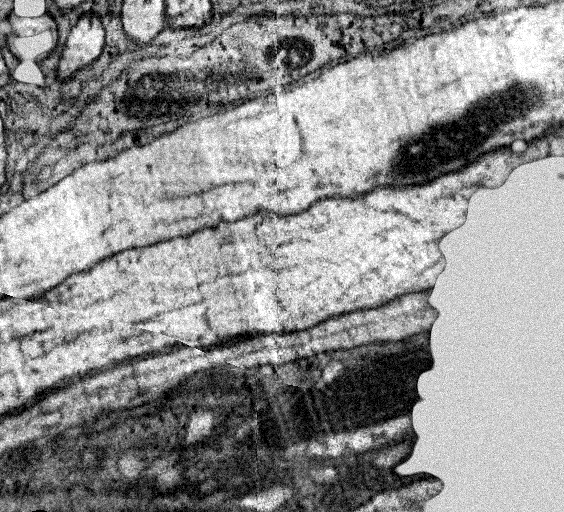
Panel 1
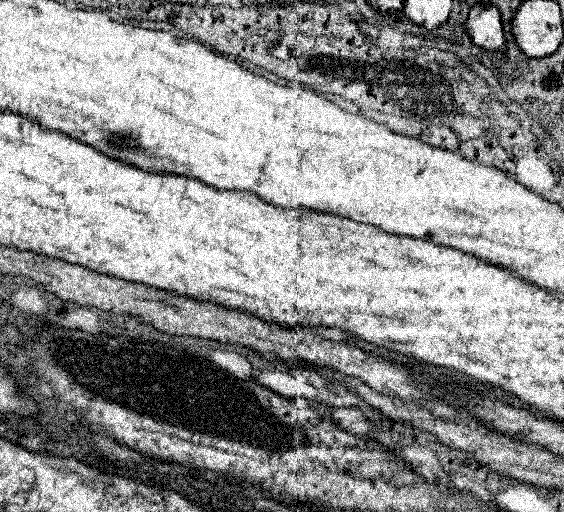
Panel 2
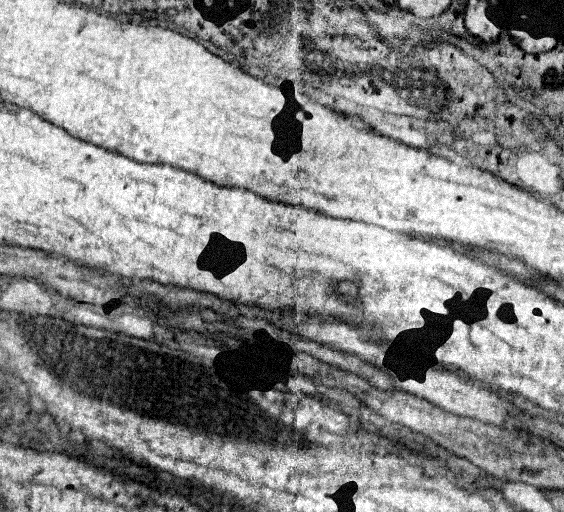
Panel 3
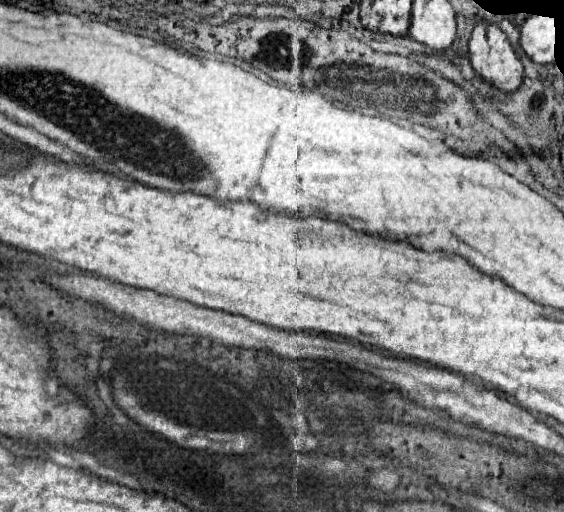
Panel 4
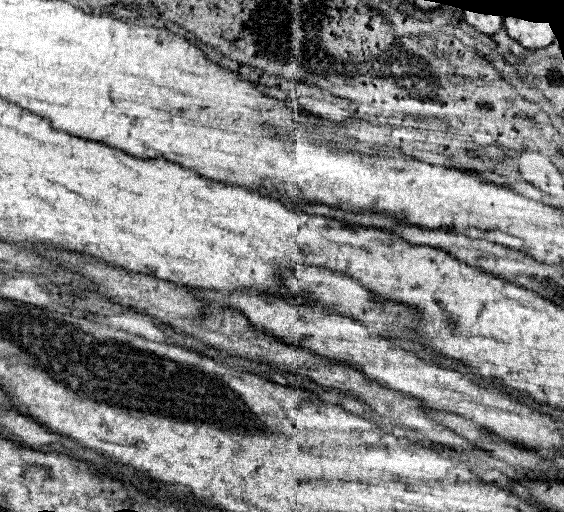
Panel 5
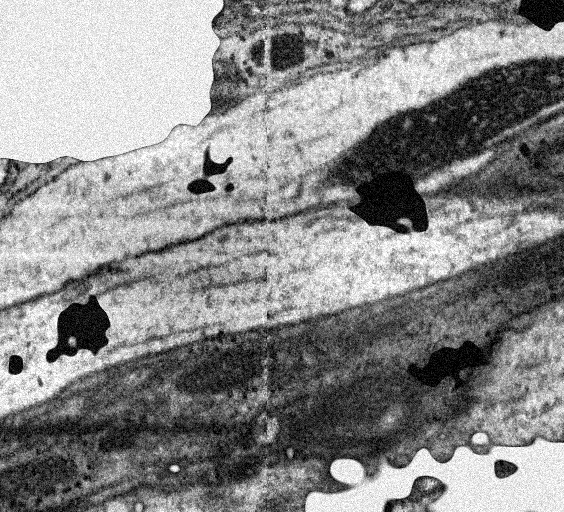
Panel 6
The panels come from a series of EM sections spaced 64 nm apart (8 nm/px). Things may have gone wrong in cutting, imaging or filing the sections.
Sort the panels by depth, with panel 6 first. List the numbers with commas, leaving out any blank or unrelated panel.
6, 4, 1, 2, 3, 5

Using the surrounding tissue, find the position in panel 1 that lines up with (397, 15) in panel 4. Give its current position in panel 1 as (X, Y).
(176, 18)

